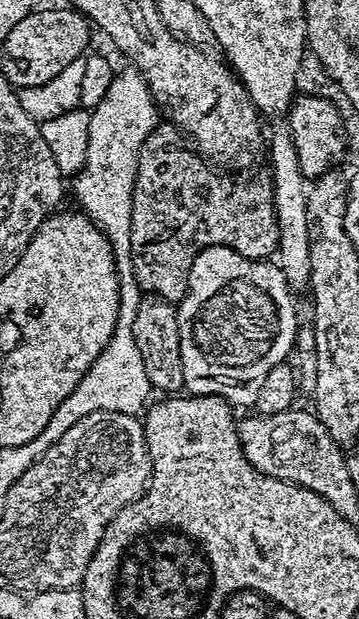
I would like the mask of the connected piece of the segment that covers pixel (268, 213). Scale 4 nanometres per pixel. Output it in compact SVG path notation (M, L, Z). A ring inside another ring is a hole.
M171 123L157 124L142 143L138 151L137 177L134 179L130 251L134 275L145 294L160 297L163 301L180 302L188 290L188 276L194 259L211 245L230 245L238 251L238 255L255 261L271 258L279 250L280 232L276 222L276 205L272 202L271 180L248 177L245 181L231 181L224 173L227 172L217 171L201 157L186 140L185 134Z

